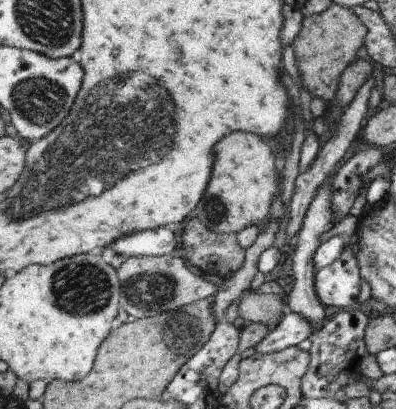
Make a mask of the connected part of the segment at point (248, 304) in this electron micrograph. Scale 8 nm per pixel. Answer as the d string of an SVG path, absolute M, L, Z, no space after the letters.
M252 289L238 303L238 314L243 324L263 323L271 327L277 319L283 319L287 312L287 298L276 294L256 293Z

